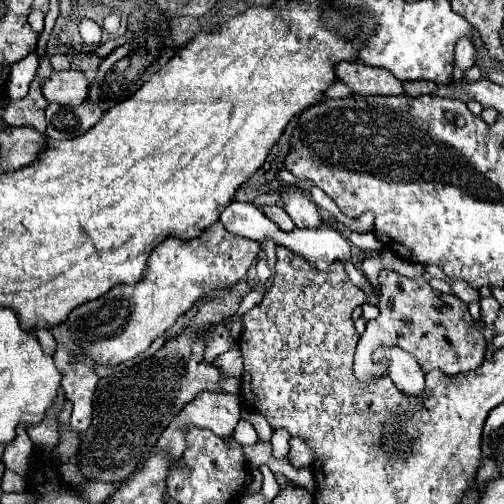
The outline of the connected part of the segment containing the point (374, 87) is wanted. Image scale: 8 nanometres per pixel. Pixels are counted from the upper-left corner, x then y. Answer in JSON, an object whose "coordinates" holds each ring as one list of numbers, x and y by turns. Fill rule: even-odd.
{"coordinates":[[341,62,335,66,337,82,353,88,353,94,361,96,399,96,403,94,403,82,383,68,365,66,361,62]]}

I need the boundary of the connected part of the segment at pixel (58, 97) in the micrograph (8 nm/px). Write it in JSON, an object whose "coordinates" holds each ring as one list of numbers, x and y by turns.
{"coordinates":[[77,70,53,72,47,82,41,84,47,102,57,102,63,106,77,106,87,98,89,80]]}

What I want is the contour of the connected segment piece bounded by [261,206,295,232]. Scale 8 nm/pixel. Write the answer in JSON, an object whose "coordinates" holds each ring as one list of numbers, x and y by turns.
{"coordinates":[[263,206,261,212,263,212,271,222,275,222,281,230,285,230,285,232,289,232,289,230,295,228,295,224,291,222,291,218,289,218,289,216,285,214,285,210,279,208,279,206]]}

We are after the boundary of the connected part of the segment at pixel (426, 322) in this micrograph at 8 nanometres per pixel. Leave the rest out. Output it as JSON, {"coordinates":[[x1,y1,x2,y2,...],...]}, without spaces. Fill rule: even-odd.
{"coordinates":[[383,270,379,274,379,310,381,314,367,322,367,330,359,338,355,352,355,376,361,382,371,382,387,376,385,364,373,362,373,352,377,348,397,346,413,354,423,372,439,368,447,374,463,374,475,370,485,360,487,342,471,326,471,314,467,304,453,294,443,294,433,290,423,278,409,280,397,272]]}

